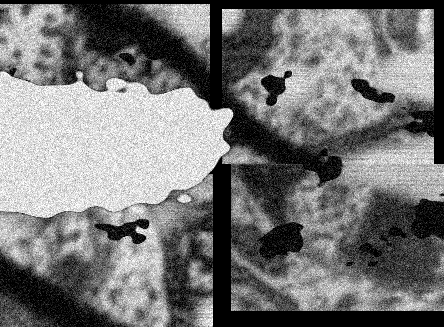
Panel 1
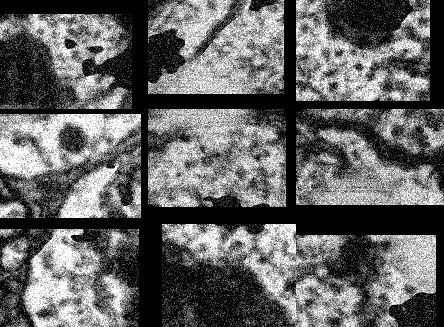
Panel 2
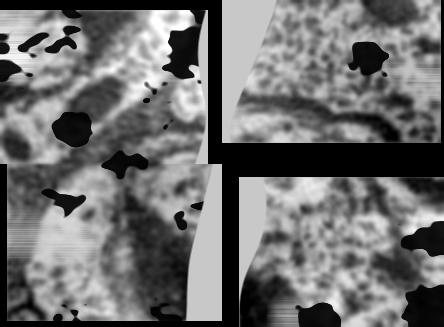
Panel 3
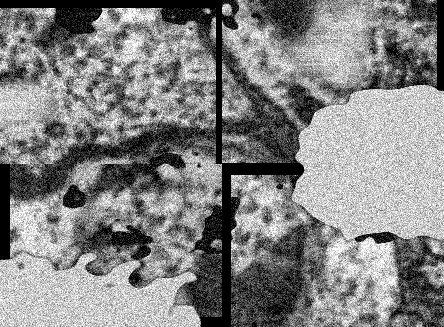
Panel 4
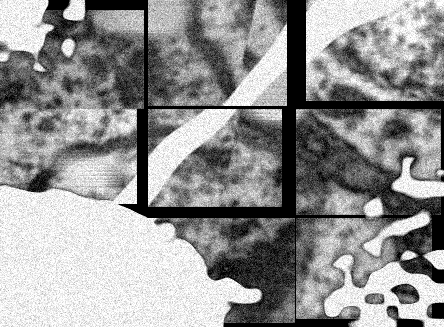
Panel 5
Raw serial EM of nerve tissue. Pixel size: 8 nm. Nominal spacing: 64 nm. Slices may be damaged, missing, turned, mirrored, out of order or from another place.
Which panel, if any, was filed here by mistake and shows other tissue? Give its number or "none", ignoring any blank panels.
none

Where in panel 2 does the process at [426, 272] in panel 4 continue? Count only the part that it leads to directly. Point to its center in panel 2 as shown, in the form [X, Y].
[13, 254]

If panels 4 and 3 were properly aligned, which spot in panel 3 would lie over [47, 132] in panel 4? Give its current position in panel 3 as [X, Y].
[399, 106]

